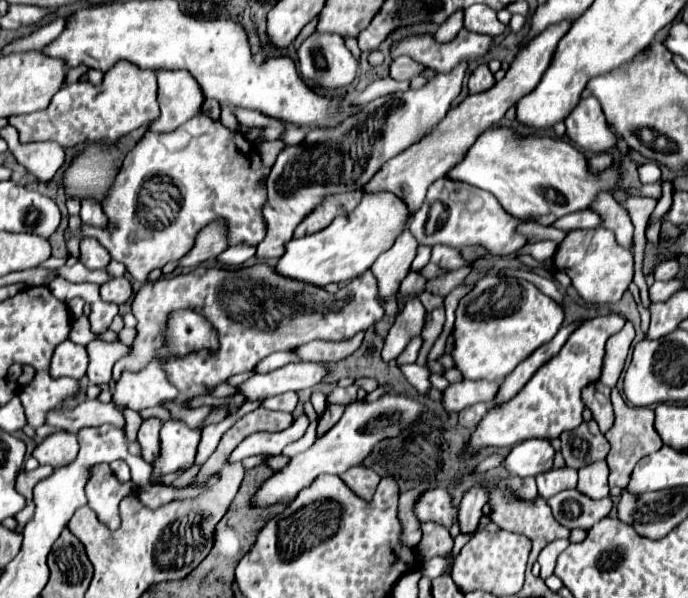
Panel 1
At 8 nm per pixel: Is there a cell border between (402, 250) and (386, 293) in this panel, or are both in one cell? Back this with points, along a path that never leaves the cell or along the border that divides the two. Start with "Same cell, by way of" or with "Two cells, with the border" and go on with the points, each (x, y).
Same cell, by way of (390, 272)

